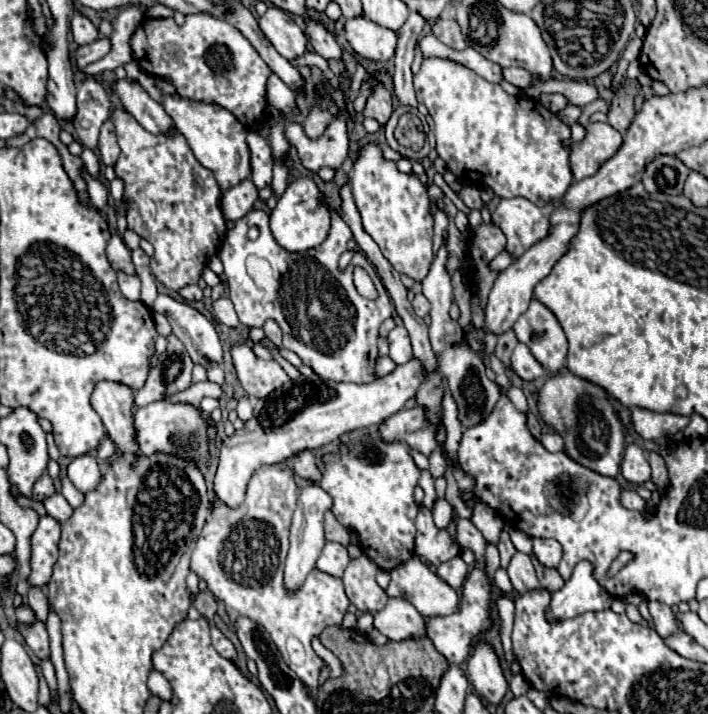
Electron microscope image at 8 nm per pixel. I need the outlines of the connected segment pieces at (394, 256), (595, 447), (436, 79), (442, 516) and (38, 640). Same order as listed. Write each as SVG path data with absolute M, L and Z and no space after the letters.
M367 142L357 150L349 180L365 232L379 244L383 256L387 256L397 272L421 282L433 260L433 216L421 180L415 174L399 172L397 162L383 158L383 152L375 142Z
M563 370L545 382L539 394L539 410L543 420L563 436L567 456L603 476L615 478L619 474L625 450L625 428L619 422L615 408L609 404L603 388Z
M425 58L423 64L421 64L421 70L413 76L413 86L417 90L417 102L423 102L433 118L433 134L435 134L435 140L437 140L437 154L447 162L447 168L455 174L455 178L461 182L461 184L471 184L471 186L489 186L493 188L493 192L501 198L513 198L513 196L523 196L527 200L531 200L533 204L547 204L549 200L559 200L563 198L563 194L567 192L567 188L571 186L573 182L573 176L571 176L571 170L569 170L569 148L563 146L563 140L569 138L569 126L563 124L553 112L549 112L541 102L533 100L533 98L527 98L527 96L511 96L507 92L503 92L503 88L499 84L493 84L493 82L487 82L483 80L481 76L477 76L475 72L471 72L469 68L461 66L461 64L455 64L451 60L441 60L441 58Z
M437 498L433 504L433 520L439 528L445 528L445 522L449 522L453 516L453 508L445 498Z
M35 620L35 622L29 624L29 626L17 624L17 632L23 636L25 644L31 648L31 652L33 652L39 660L47 660L47 658L49 658L49 636L47 636L45 622Z

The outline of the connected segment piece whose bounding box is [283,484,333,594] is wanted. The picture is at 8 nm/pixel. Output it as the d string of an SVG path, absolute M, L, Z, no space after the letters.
M309 484L301 490L299 494L299 500L297 500L297 510L293 514L293 524L291 524L291 548L289 548L289 554L287 554L287 562L285 562L285 590L291 594L291 592L297 592L307 574L315 568L315 562L319 558L319 552L323 550L323 514L327 510L331 510L333 506L333 500L331 496L317 484Z

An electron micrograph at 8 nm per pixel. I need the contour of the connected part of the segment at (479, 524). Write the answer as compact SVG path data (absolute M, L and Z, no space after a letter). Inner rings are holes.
M477 502L473 506L473 520L471 522L483 534L483 538L489 544L497 544L499 542L499 534L503 532L503 522L501 522L501 516L493 508Z

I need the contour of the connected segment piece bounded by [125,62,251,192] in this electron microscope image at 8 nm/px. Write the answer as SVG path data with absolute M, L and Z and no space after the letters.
M129 62L125 66L125 70L127 70L127 80L137 82L153 100L157 100L167 110L167 114L173 118L177 130L187 138L197 160L215 174L215 180L221 188L221 192L227 192L229 188L233 188L235 184L239 184L241 180L251 176L249 148L245 144L247 128L243 128L243 124L239 124L235 120L235 116L231 116L231 112L227 112L225 108L215 106L215 104L195 102L195 100L177 96L177 94L173 94L173 96L165 94L161 88L157 88L157 84L153 82L153 76L143 72L137 62Z

